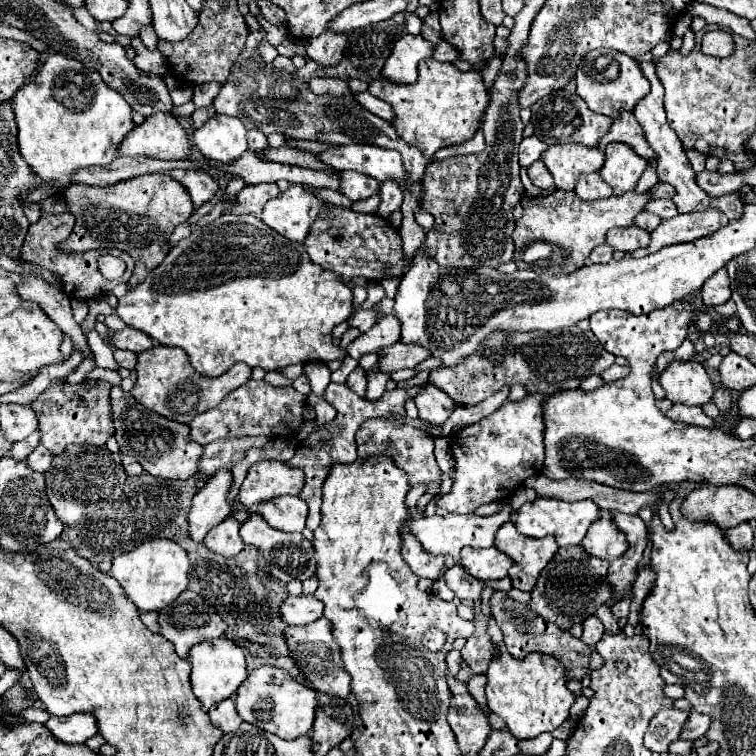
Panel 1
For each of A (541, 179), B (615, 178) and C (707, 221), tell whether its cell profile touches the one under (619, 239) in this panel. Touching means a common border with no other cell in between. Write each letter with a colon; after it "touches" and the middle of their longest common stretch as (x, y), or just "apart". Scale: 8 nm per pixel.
A: apart
B: apart
C: touches (643, 247)

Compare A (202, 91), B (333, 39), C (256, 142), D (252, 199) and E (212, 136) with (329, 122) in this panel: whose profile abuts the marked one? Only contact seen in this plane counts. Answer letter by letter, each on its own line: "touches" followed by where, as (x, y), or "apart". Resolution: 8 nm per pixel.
A: touches (217, 93)
B: apart
C: touches (258, 129)
D: apart
E: touches (234, 116)

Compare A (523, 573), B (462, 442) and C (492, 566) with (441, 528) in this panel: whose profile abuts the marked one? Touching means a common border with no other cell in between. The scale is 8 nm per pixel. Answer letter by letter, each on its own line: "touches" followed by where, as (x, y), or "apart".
A: touches (498, 530)
B: touches (461, 514)
C: touches (472, 547)

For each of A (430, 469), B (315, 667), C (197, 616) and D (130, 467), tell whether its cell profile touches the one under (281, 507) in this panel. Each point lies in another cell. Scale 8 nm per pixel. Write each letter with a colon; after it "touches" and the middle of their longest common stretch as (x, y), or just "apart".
A: apart
B: apart
C: apart
D: apart

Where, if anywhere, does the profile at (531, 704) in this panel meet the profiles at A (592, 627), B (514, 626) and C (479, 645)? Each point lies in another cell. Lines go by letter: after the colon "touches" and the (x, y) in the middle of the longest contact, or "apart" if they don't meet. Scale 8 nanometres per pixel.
A: apart
B: touches (541, 653)
C: touches (491, 661)

